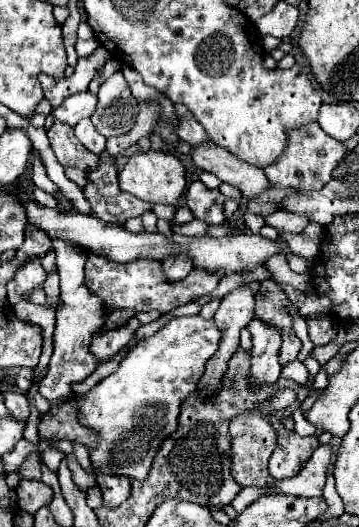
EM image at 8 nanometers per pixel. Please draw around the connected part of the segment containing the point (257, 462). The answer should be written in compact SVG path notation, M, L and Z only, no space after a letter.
M281 390L269 402L265 402L259 412L237 416L231 422L231 426L229 426L229 436L231 436L231 476L243 488L247 488L247 486L259 486L259 488L263 488L263 486L271 486L275 482L269 476L269 472L267 472L267 460L269 460L269 456L275 450L277 434L271 428L271 424L265 420L265 416L271 414L271 412L275 412L275 410L279 410L279 408L285 408L285 406L289 406L293 402L295 402L295 392L293 390Z

